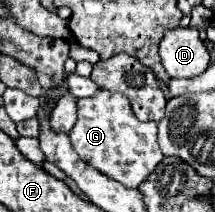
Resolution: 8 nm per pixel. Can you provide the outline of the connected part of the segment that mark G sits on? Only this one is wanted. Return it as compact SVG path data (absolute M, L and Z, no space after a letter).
M98 91L94 97L78 99L78 121L70 131L70 141L80 159L90 163L94 169L116 179L124 187L138 187L164 159L156 133L158 123L140 123L124 95Z

